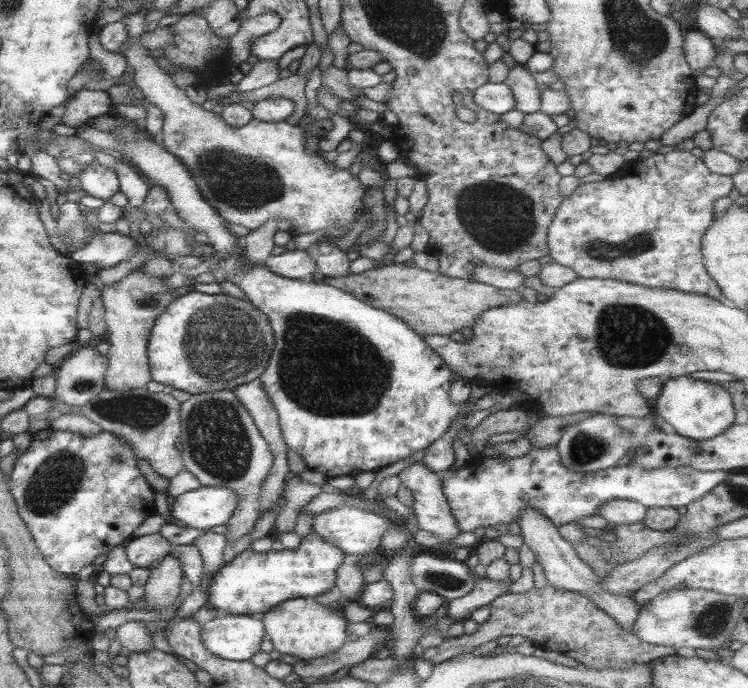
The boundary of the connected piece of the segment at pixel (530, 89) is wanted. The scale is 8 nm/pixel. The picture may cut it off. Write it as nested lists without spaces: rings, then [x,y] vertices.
[[[514,63],[513,67],[509,67],[502,83],[509,88],[515,109],[520,110],[523,114],[538,111],[541,87],[533,81],[525,64]]]

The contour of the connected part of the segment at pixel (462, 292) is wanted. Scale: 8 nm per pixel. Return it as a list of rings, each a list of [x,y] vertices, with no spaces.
[[[395,262],[381,264],[355,275],[320,277],[318,280],[345,294],[351,294],[367,306],[395,316],[421,336],[449,336],[462,328],[471,328],[485,310],[513,305],[522,300],[519,291],[493,288],[462,278],[449,278],[439,274],[439,271],[421,270],[413,265]]]

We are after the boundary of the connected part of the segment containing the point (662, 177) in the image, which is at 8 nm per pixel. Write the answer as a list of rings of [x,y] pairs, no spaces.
[[[673,149],[672,151],[660,153],[643,153],[637,158],[637,170],[635,174],[624,174],[622,168],[619,172],[604,179],[597,181],[579,183],[578,186],[565,197],[556,208],[555,214],[549,222],[546,230],[545,244],[548,248],[548,255],[551,263],[557,263],[561,266],[568,266],[579,278],[602,278],[613,279],[621,282],[630,282],[635,286],[643,286],[643,288],[665,288],[665,290],[675,290],[675,292],[683,292],[683,294],[699,294],[699,296],[707,296],[713,300],[721,300],[720,291],[716,282],[706,273],[702,263],[702,254],[700,251],[701,237],[707,227],[713,220],[713,202],[717,198],[723,198],[731,192],[732,180],[730,176],[714,173],[710,171],[701,158],[695,157],[690,151],[682,151]]]

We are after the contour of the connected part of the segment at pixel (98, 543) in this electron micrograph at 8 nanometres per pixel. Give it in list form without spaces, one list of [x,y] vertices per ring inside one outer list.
[[[49,428],[31,434],[27,449],[14,460],[6,485],[36,549],[52,570],[75,578],[77,572],[89,565],[97,554],[120,544],[145,518],[156,513],[154,489],[139,473],[137,459],[131,447],[104,431],[89,437],[68,431],[51,431]]]

